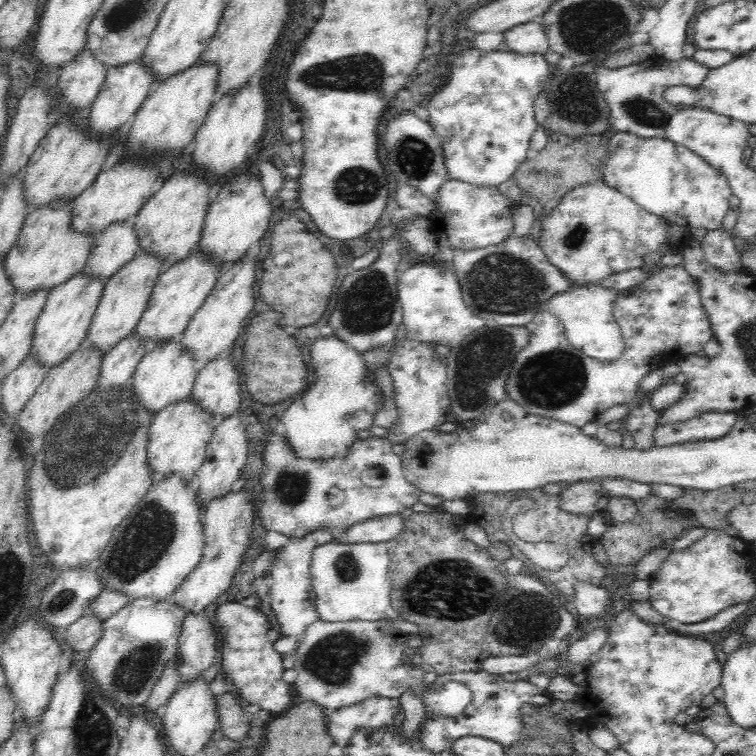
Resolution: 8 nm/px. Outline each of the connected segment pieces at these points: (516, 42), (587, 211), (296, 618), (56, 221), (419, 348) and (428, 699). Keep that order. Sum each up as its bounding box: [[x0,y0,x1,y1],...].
[[503,22,548,54],[538,180,670,287],[268,528,334,641],[4,203,94,297],[385,340,451,446],[424,680,471,716]]

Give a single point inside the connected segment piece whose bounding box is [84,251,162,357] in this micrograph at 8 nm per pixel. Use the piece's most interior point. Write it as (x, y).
(124, 297)

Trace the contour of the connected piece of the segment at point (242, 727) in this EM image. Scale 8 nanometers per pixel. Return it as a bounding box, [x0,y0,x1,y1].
[215,693,249,740]

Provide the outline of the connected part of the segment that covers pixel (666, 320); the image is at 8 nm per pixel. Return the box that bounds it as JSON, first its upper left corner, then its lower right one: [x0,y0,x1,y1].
[505,265,714,428]

